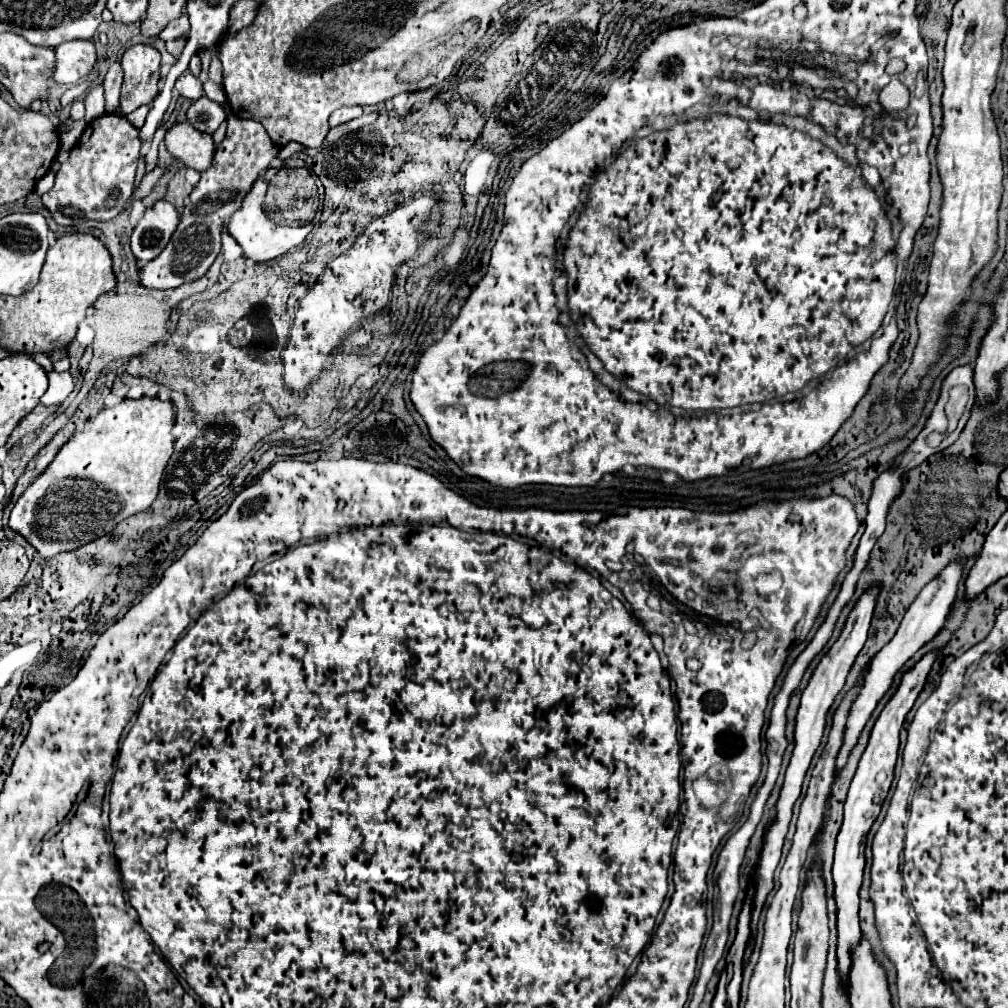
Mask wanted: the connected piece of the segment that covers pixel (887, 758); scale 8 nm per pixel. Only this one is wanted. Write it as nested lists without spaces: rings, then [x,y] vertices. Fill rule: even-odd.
[[[938,650],[928,652],[926,656],[922,656],[900,680],[900,686],[896,688],[896,692],[892,694],[892,698],[888,700],[888,704],[884,706],[884,710],[880,712],[872,732],[870,732],[870,742],[860,758],[856,776],[852,780],[852,786],[848,790],[848,798],[844,804],[844,822],[836,840],[836,854],[834,854],[834,868],[832,868],[832,876],[834,876],[834,900],[836,900],[836,928],[838,928],[838,948],[836,948],[836,956],[838,956],[838,974],[840,974],[840,984],[842,988],[848,992],[850,990],[850,968],[852,968],[852,946],[860,944],[862,938],[862,930],[858,926],[858,902],[860,902],[860,886],[862,886],[862,876],[864,876],[864,848],[866,848],[866,834],[870,830],[870,826],[874,824],[878,812],[880,812],[880,804],[886,798],[886,792],[892,784],[892,776],[894,776],[894,764],[898,758],[898,734],[900,728],[904,724],[906,714],[910,712],[910,708],[914,706],[918,694],[922,692],[928,672],[932,670],[932,664],[938,656]],[[880,796],[880,800],[876,802],[874,798]]]

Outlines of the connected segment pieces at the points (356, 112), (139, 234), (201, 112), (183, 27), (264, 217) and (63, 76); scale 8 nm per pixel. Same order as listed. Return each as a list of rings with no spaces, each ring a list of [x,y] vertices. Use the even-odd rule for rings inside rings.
[[[342,106],[330,116],[330,126],[338,126],[338,124],[344,124],[344,122],[350,122],[350,120],[354,120],[358,116],[362,116],[362,108],[360,106]]]
[[[158,200],[144,212],[130,238],[138,264],[148,264],[166,248],[178,228],[178,222],[180,214],[168,200]]]
[[[202,96],[202,98],[196,100],[196,102],[192,102],[192,106],[188,108],[188,122],[190,122],[194,128],[202,130],[202,132],[210,132],[210,134],[216,132],[218,126],[220,126],[224,120],[226,120],[224,108],[222,108],[218,102],[206,98],[206,96]]]
[[[188,14],[180,16],[180,20],[172,20],[172,24],[168,24],[168,28],[164,28],[164,32],[158,34],[160,40],[168,42],[168,40],[176,40],[176,38],[182,38],[182,36],[188,36]]]
[[[258,178],[256,184],[252,186],[252,190],[248,192],[248,196],[244,198],[244,204],[242,204],[240,212],[236,212],[228,222],[228,232],[242,246],[244,256],[254,260],[254,262],[266,262],[266,260],[274,260],[274,258],[286,254],[288,250],[300,246],[304,242],[306,234],[312,230],[312,224],[300,226],[300,228],[290,228],[290,226],[278,226],[276,222],[272,222],[268,218],[268,214],[264,212],[266,190],[268,190],[268,182],[264,178]]]
[[[70,40],[56,50],[54,80],[62,84],[74,84],[92,72],[96,64],[96,48],[92,40]]]

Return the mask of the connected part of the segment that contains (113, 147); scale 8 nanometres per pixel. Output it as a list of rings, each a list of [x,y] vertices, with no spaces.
[[[106,114],[90,122],[90,126],[86,126],[84,134],[72,148],[68,160],[56,172],[54,188],[42,194],[42,202],[52,212],[56,224],[60,226],[78,224],[80,214],[84,220],[116,218],[126,208],[126,202],[134,192],[140,144],[142,144],[140,130],[116,114]]]

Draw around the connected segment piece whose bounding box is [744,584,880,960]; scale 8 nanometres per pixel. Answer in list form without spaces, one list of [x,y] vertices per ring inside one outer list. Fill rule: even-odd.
[[[870,584],[862,596],[856,600],[852,612],[848,614],[846,618],[846,624],[838,636],[838,640],[832,644],[832,648],[820,658],[812,678],[808,680],[808,686],[804,688],[802,692],[802,700],[800,700],[800,708],[798,708],[798,716],[796,716],[796,748],[792,752],[792,758],[790,758],[790,764],[788,764],[788,770],[786,770],[786,778],[784,778],[784,786],[782,786],[782,792],[780,792],[780,800],[778,800],[778,806],[776,806],[776,818],[772,822],[772,826],[768,828],[766,832],[766,838],[764,838],[764,844],[762,844],[762,850],[760,850],[760,868],[758,868],[758,892],[756,892],[756,904],[754,904],[754,912],[752,912],[752,938],[748,942],[748,952],[746,952],[746,958],[750,958],[750,952],[752,952],[752,942],[754,942],[754,932],[756,932],[756,922],[758,922],[758,914],[760,914],[760,908],[766,900],[766,896],[770,894],[772,890],[772,874],[778,866],[778,860],[780,860],[780,852],[782,852],[782,844],[784,844],[784,836],[788,832],[788,824],[790,824],[790,818],[792,818],[792,806],[796,802],[796,798],[800,796],[800,788],[802,788],[802,780],[804,780],[804,774],[810,766],[810,760],[812,760],[812,754],[816,752],[818,744],[820,744],[820,738],[822,738],[822,732],[824,732],[824,726],[826,726],[826,712],[828,708],[832,706],[836,694],[842,690],[844,682],[846,682],[846,674],[850,670],[850,666],[854,664],[854,658],[858,656],[858,652],[862,650],[864,642],[866,642],[866,636],[868,636],[868,626],[870,626],[870,620],[872,620],[872,614],[874,614],[874,606],[876,606],[876,598],[880,594],[880,584]]]

